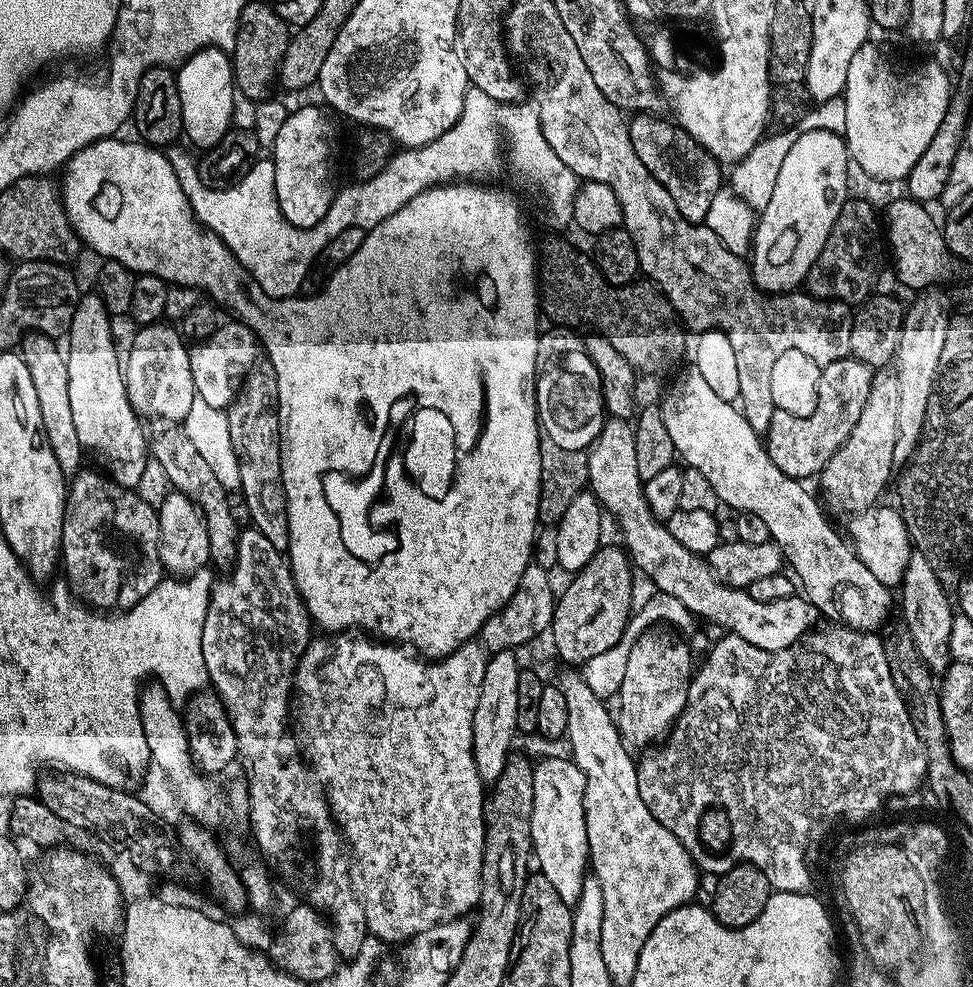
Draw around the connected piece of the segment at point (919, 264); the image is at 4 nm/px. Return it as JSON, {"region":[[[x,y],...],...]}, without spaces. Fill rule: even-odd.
{"region":[[[903,198],[904,200],[892,200],[888,204],[888,228],[886,224],[886,244],[892,248],[892,260],[896,263],[896,276],[908,288],[920,288],[916,290],[924,290],[929,287],[931,280],[936,280],[944,272],[944,267],[950,261],[950,253],[948,247],[944,245],[944,233],[934,221],[928,217],[928,212],[923,203],[919,200],[911,198]]]}

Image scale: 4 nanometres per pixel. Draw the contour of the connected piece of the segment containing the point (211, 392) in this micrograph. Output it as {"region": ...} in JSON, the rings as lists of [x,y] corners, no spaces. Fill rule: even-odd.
{"region":[[[243,322],[235,323],[221,323],[208,339],[193,343],[188,353],[196,394],[206,398],[210,405],[223,409],[227,409],[235,400],[244,377],[253,371],[256,344],[258,348],[256,333]]]}

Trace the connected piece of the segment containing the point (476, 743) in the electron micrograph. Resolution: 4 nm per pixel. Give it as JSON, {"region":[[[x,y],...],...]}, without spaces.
{"region":[[[493,651],[488,658],[482,686],[476,694],[476,709],[472,715],[472,757],[476,763],[476,773],[488,786],[496,783],[513,751],[512,735],[518,732],[518,674],[521,670],[521,665],[516,665],[510,653]]]}

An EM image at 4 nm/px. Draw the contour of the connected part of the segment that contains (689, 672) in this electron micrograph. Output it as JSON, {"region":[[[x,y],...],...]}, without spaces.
{"region":[[[648,630],[632,643],[626,660],[626,674],[618,693],[617,728],[627,752],[643,751],[656,736],[669,731],[685,708],[688,687],[694,674],[694,663],[686,645],[672,642]]]}

